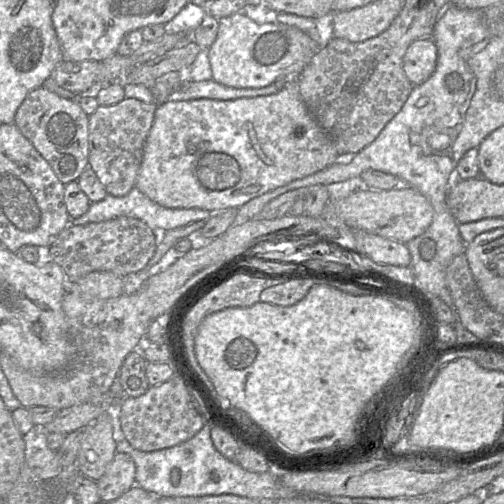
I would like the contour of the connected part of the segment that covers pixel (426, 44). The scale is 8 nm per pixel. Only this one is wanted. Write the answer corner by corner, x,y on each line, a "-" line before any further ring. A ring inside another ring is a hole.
433,39
413,41
403,57
403,71
412,85
420,85
434,73
437,63
437,47

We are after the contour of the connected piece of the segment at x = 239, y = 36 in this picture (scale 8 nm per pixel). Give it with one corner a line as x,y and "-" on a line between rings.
243,12
220,18
218,23
217,38
207,49
207,55
211,66
212,80
227,87
237,89
262,88
287,74
300,74
319,51
317,43
294,26
274,23
258,25

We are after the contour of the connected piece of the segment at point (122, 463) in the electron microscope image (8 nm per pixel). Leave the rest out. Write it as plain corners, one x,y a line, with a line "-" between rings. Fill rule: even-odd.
116,452
102,477
96,481
102,502
116,500
135,485
136,467
125,453

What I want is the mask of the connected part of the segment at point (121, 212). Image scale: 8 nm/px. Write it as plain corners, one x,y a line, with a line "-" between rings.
134,187
127,195
123,197
114,197
107,194
103,200
90,203
90,207
85,214
78,218
70,218
69,225
85,225
93,222
103,222
121,216
128,216
142,220
155,232
166,232
199,220
207,220
211,216
211,213
208,210
202,210
199,208
163,207
152,201
139,189

